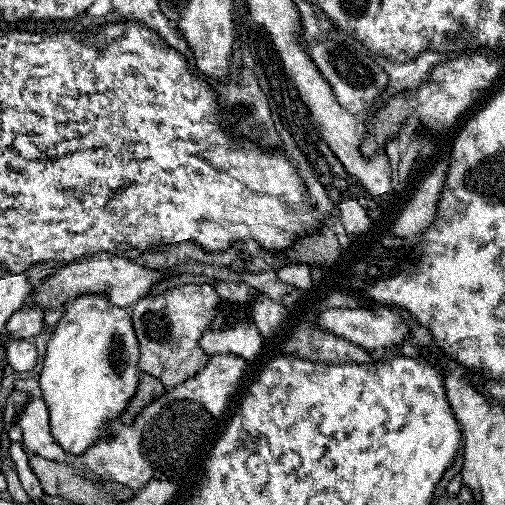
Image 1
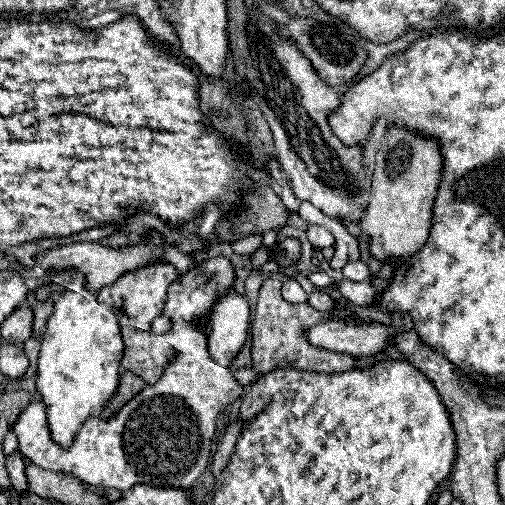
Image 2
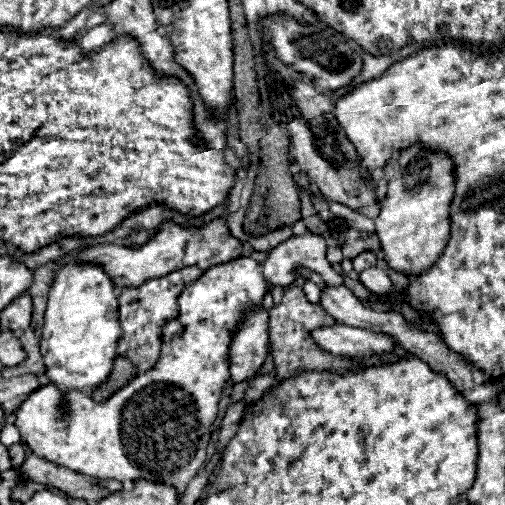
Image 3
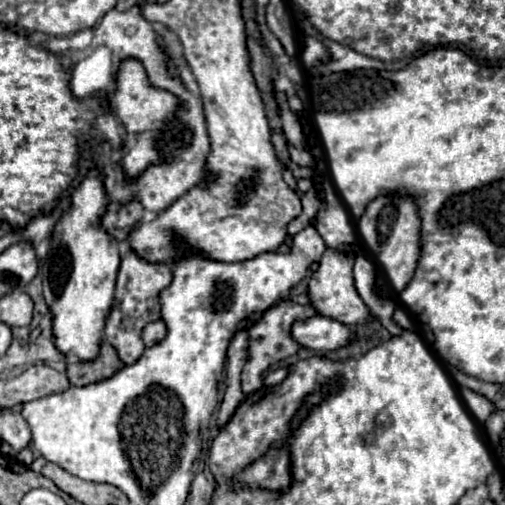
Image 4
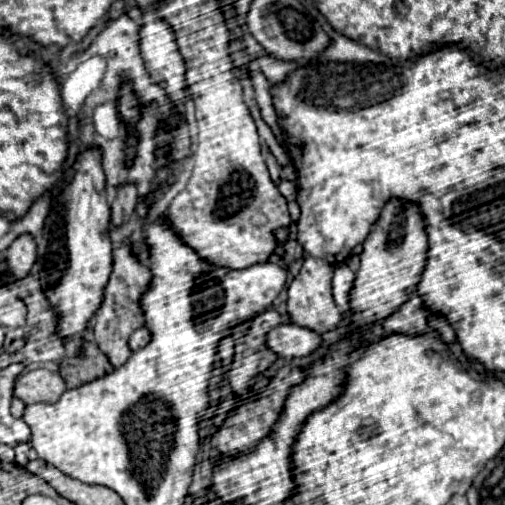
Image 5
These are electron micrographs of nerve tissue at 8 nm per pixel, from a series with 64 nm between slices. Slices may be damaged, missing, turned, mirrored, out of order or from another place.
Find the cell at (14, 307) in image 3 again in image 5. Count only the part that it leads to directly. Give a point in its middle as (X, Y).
(9, 311)

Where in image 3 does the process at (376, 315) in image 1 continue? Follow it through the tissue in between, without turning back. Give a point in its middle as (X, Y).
(340, 340)

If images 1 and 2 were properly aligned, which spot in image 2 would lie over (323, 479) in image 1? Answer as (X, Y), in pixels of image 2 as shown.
(335, 498)

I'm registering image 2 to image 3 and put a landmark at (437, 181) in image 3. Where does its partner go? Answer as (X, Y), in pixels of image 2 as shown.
(417, 177)

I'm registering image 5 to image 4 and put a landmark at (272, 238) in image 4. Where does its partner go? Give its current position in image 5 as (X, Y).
(257, 245)

